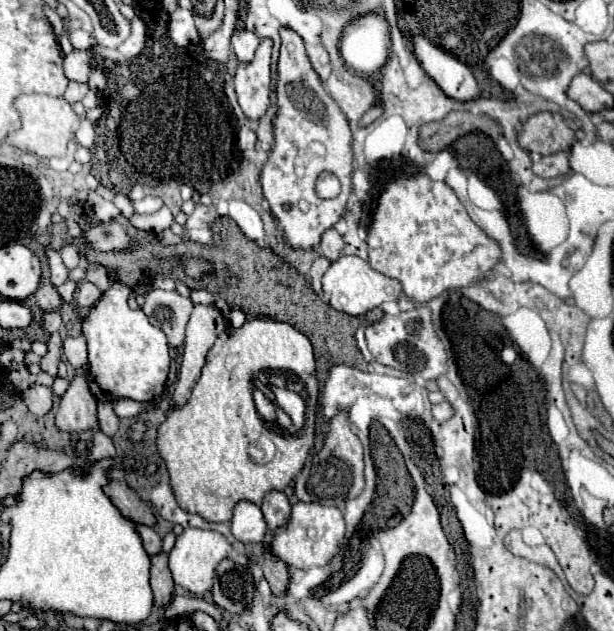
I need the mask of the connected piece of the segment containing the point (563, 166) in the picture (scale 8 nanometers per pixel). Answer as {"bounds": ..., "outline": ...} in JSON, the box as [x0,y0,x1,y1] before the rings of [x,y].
{"bounds":[533,151,571,179],"outline":[[[559,151],[559,153],[553,153],[553,155],[545,155],[537,163],[533,163],[533,173],[539,175],[539,177],[545,177],[545,179],[563,177],[569,171],[571,171],[569,169],[569,153],[565,153],[565,151]]]}

